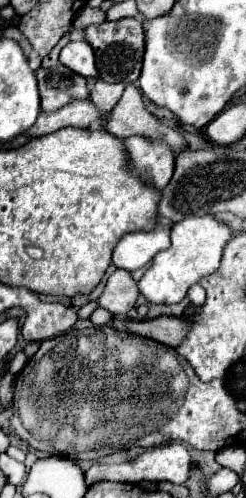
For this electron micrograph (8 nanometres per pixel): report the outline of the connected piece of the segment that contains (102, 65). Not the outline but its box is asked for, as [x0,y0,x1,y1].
[86,19,146,83]

